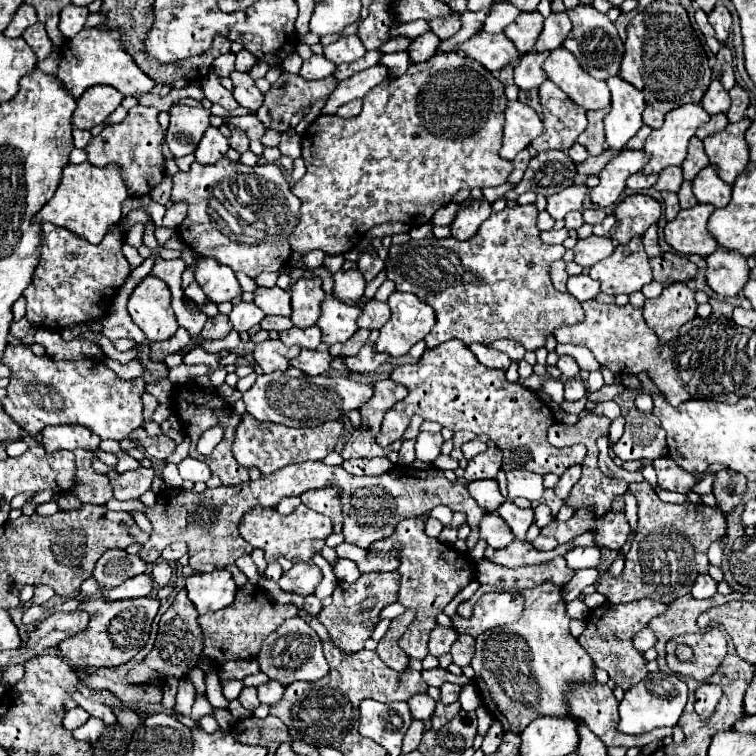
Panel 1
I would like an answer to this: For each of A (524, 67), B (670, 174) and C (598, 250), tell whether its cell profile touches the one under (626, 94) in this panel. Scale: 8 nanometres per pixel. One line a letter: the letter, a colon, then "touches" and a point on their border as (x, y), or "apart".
A: apart
B: apart
C: apart

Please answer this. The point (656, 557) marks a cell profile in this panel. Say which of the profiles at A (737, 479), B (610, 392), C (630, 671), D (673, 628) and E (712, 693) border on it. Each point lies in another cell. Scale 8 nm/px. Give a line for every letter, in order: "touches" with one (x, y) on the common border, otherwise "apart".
A: touches (720, 510)
B: apart
C: touches (637, 599)
D: touches (679, 597)
E: apart

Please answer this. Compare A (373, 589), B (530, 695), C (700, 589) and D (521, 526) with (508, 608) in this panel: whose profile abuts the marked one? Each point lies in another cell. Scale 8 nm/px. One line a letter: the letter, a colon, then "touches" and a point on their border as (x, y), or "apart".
A: apart
B: touches (507, 623)
C: apart
D: apart

